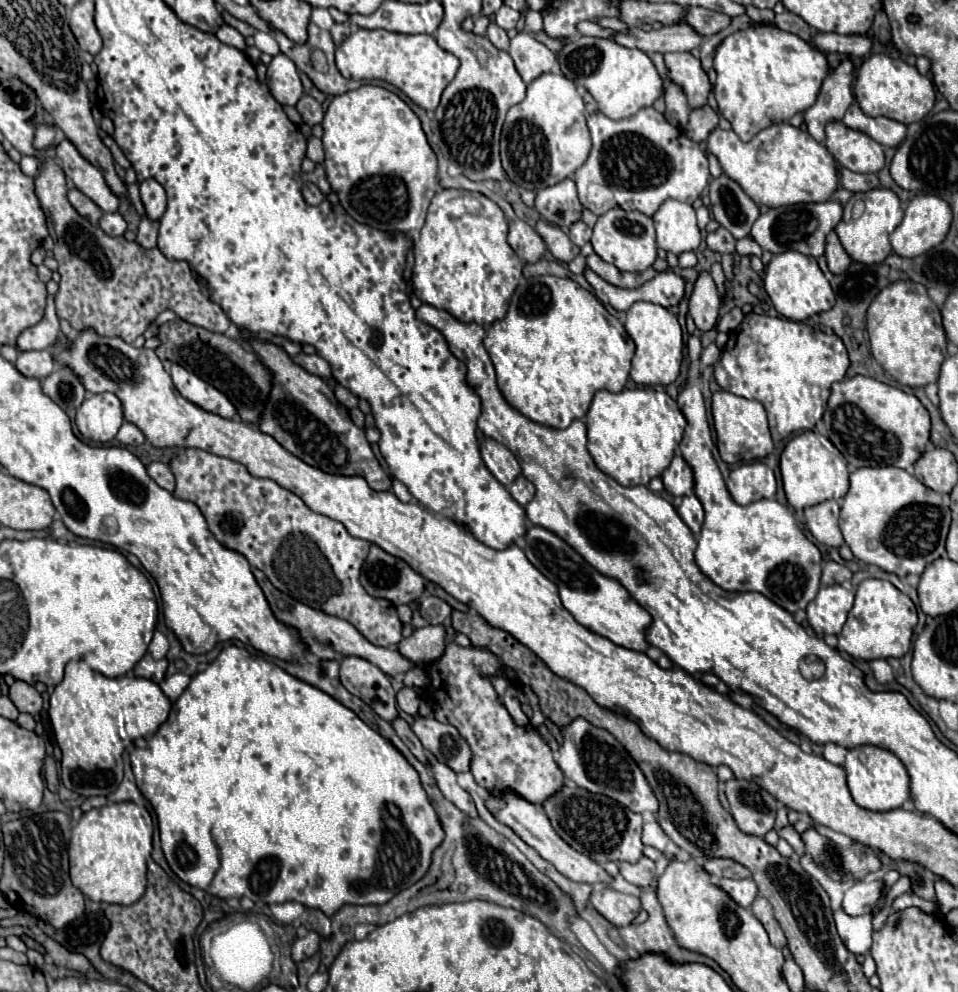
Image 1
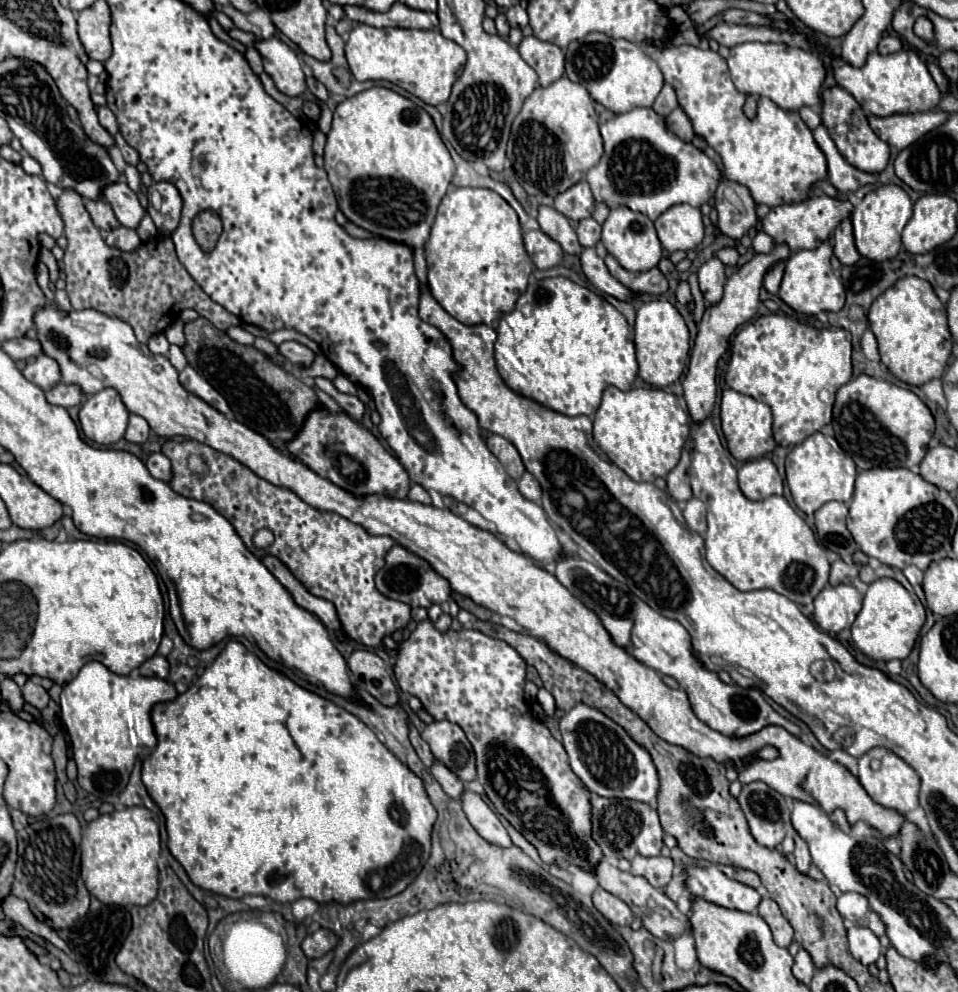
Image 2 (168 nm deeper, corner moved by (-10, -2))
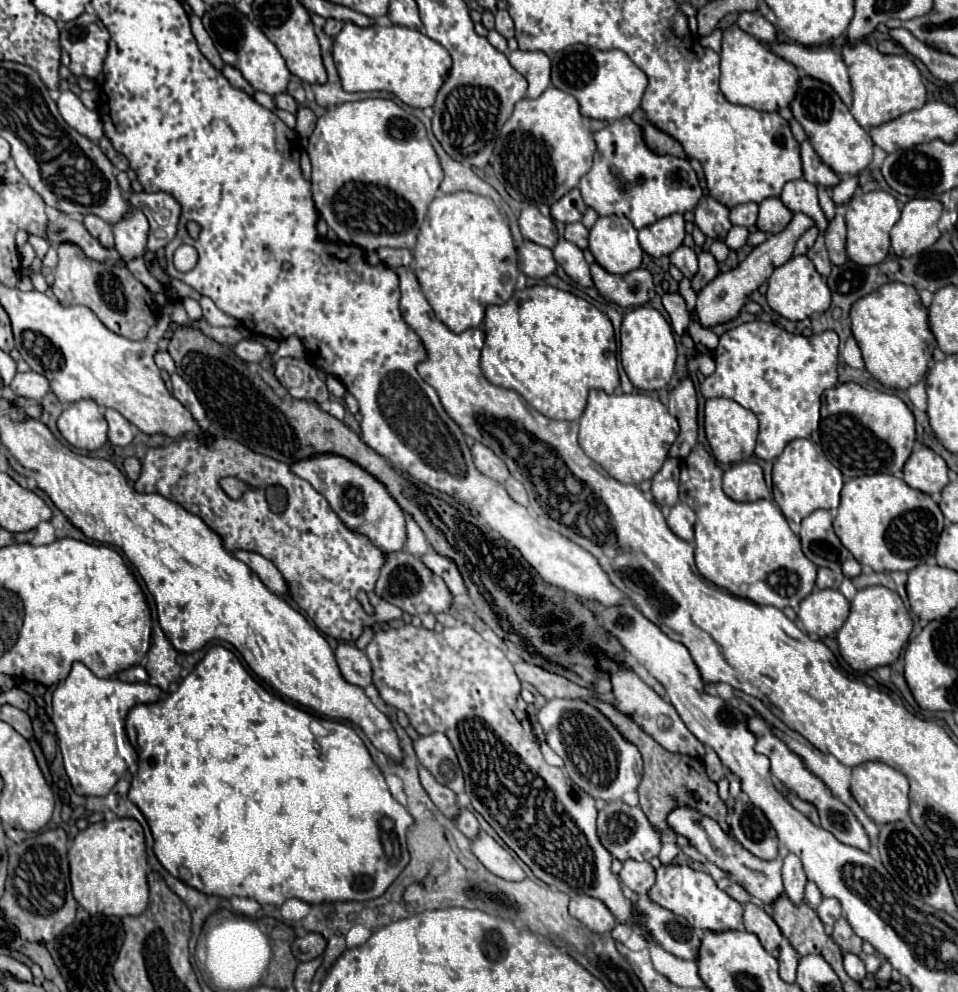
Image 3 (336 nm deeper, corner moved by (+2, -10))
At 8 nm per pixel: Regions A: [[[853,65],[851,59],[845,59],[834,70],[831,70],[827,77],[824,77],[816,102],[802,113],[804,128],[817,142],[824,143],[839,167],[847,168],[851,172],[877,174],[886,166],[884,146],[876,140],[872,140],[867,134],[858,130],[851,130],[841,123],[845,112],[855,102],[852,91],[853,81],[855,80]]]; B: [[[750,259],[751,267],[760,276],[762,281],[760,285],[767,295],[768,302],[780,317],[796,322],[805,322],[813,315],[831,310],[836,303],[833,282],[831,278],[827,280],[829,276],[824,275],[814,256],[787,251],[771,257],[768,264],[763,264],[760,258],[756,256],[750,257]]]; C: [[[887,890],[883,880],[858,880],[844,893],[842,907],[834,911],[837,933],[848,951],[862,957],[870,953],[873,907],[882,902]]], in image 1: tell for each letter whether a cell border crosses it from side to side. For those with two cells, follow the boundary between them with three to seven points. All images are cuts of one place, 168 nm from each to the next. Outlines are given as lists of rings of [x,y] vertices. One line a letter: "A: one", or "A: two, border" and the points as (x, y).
A: two, border (840, 121), (831, 121), (824, 128), (824, 142)
B: one
C: two, border (842, 907), (849, 915), (871, 913)

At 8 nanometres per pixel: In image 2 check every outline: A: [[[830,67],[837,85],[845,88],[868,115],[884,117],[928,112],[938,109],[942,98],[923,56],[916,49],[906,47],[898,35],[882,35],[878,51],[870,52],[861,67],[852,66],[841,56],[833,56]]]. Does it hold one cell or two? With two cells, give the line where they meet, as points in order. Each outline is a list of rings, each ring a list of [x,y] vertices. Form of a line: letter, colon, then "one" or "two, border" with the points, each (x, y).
A: two, border (906, 47), (884, 54), (878, 52)

